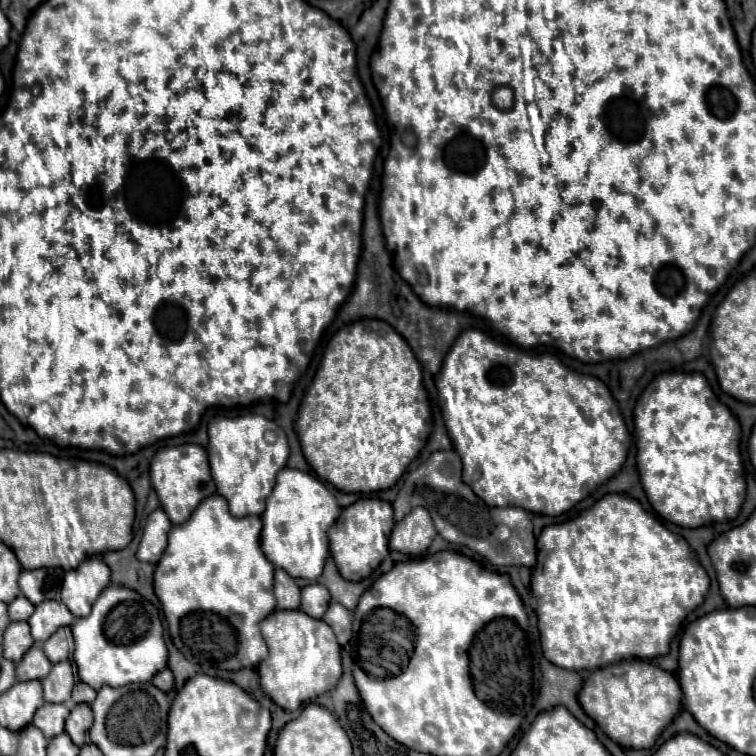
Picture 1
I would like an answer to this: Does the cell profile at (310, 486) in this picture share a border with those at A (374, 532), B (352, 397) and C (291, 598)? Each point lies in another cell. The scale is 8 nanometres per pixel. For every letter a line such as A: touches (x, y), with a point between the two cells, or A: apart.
A: touches (327, 532)
B: touches (322, 479)
C: touches (286, 572)

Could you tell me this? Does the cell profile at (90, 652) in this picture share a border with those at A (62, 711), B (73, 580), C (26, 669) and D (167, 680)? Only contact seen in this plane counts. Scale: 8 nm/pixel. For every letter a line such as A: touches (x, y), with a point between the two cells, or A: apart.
A: apart
B: touches (93, 603)
C: apart
D: touches (157, 672)

